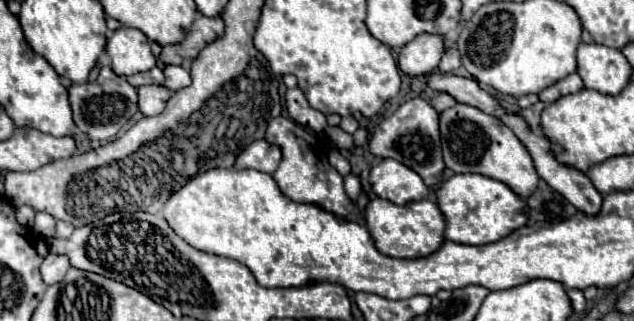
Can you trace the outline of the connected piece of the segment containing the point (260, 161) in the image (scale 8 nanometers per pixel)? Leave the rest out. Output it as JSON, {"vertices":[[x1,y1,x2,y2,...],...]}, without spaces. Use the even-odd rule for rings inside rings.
{"vertices":[[264,139,254,141,248,149,244,149,244,153,240,153,240,157,236,159,236,169,256,169,262,173,274,173,278,169,282,161,282,153,278,145,272,145]]}

